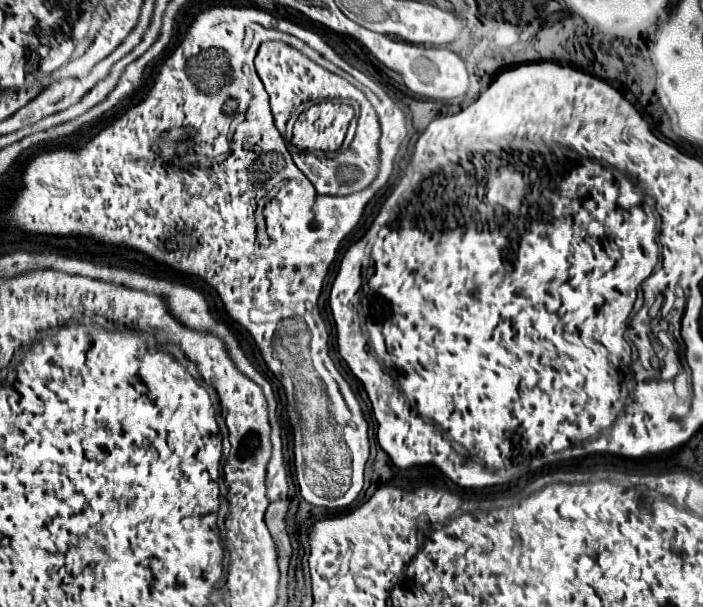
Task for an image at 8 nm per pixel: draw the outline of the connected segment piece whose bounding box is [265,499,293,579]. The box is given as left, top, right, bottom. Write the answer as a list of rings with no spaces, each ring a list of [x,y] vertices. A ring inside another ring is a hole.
[[[281,499],[281,501],[273,501],[265,513],[265,523],[267,523],[267,527],[275,539],[275,545],[279,549],[281,579],[287,579],[287,569],[289,569],[291,555],[293,555],[293,547],[291,547],[291,541],[287,535],[287,523],[285,523],[287,511],[289,511],[289,501]]]

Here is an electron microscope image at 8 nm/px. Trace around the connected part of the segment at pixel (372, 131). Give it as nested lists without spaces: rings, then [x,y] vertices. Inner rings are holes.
[[[269,41],[259,47],[259,53],[255,57],[255,69],[265,85],[265,91],[269,93],[270,108],[277,129],[286,129],[287,121],[291,119],[291,113],[295,111],[295,107],[305,103],[305,109],[301,111],[302,115],[294,124],[289,147],[291,147],[291,157],[295,165],[313,183],[317,193],[349,195],[349,193],[365,189],[377,173],[377,153],[379,153],[377,149],[379,121],[367,97],[345,79],[325,71],[323,67],[307,59],[297,49],[279,41]],[[331,97],[347,97],[347,99],[331,99]],[[352,120],[357,121],[355,139],[351,141],[347,151],[333,153],[342,146]]]

